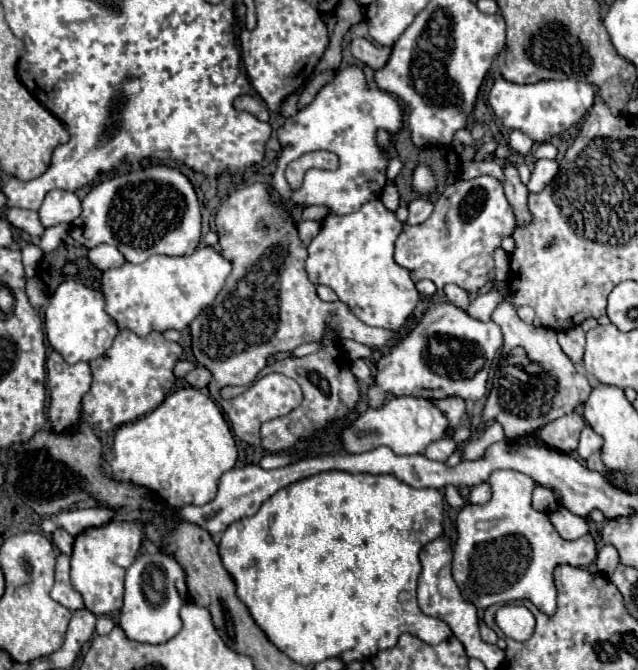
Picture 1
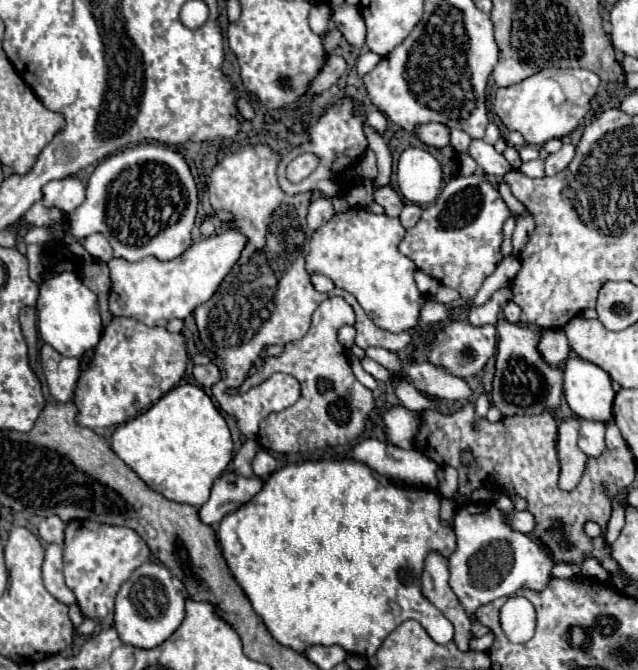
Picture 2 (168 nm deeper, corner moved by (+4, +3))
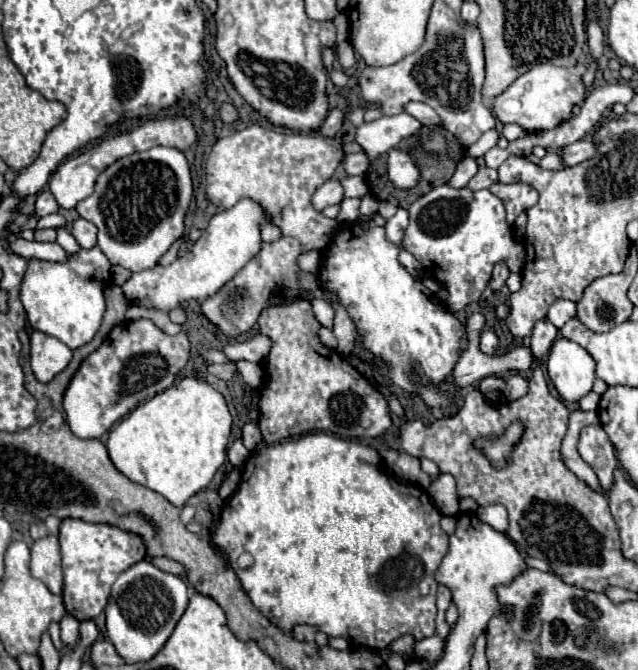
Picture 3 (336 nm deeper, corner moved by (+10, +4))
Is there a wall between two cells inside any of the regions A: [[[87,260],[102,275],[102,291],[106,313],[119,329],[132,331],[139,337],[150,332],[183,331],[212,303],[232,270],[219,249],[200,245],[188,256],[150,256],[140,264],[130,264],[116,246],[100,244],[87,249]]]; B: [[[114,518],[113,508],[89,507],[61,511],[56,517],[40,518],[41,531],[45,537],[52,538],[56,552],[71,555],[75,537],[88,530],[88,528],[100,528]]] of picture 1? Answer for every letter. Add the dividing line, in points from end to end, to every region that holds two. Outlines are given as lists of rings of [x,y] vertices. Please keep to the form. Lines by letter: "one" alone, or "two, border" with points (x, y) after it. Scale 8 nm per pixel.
A: two, border (127, 261), (118, 267), (107, 269), (103, 273)
B: two, border (52, 537), (51, 535), (58, 528), (63, 528), (74, 537)

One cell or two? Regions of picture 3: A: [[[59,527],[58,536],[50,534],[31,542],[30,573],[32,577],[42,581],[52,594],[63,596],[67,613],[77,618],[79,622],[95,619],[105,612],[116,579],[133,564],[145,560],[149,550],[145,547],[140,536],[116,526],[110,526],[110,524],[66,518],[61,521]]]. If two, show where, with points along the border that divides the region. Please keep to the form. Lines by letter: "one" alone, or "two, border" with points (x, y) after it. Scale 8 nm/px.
A: two, border (57, 536), (60, 566), (63, 595)

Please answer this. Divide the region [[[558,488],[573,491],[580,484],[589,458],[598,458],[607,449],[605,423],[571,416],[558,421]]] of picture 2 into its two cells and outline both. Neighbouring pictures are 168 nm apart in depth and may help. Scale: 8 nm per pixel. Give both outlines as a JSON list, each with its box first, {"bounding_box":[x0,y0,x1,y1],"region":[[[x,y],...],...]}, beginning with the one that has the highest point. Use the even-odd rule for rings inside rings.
[{"bounding_box":[557,416,588,491],"region":[[[571,416],[558,421],[557,452],[559,457],[558,488],[573,491],[585,473],[588,456],[578,448],[581,418]]]},{"bounding_box":[577,420,607,458],"region":[[[581,420],[577,445],[588,458],[598,458],[605,453],[605,449],[607,449],[606,443],[604,443],[605,430],[605,423]]]}]

